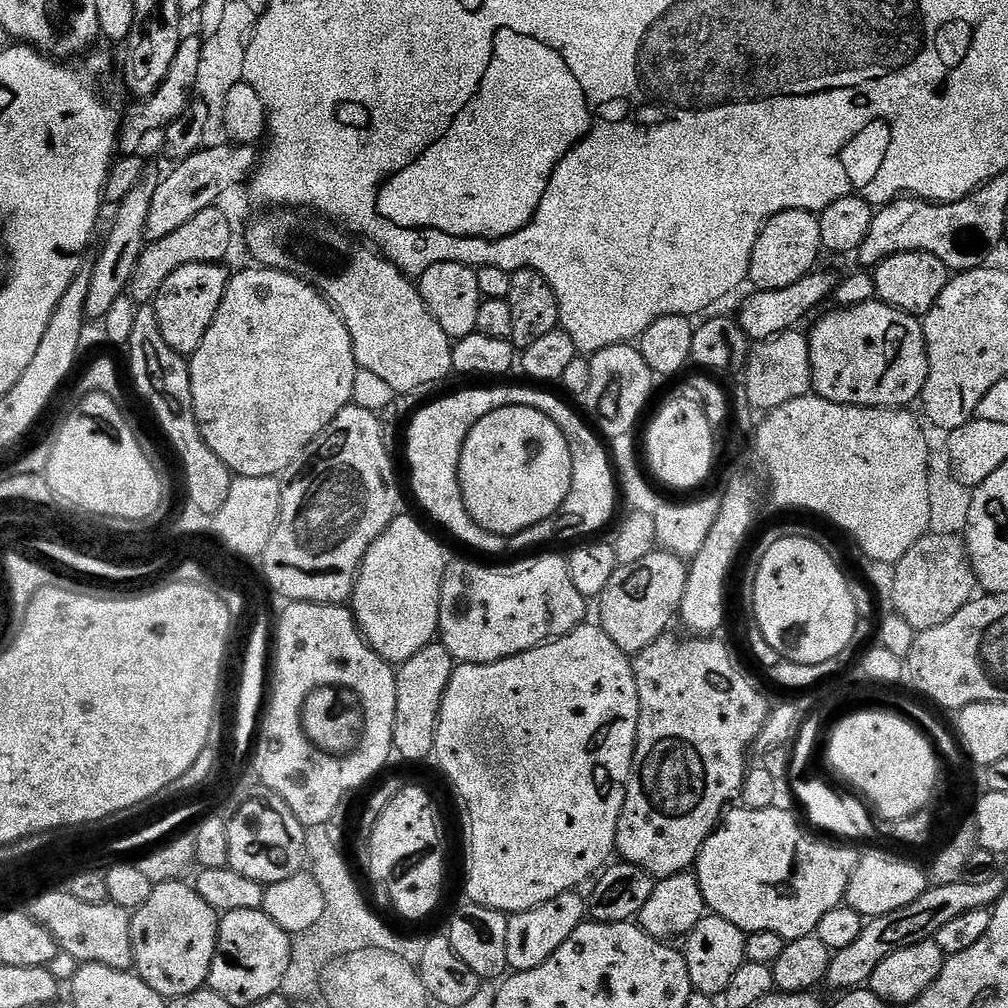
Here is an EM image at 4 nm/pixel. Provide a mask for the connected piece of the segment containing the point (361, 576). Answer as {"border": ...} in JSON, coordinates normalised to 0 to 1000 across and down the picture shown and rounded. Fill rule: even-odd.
{"border":[[[394,511],[385,525],[367,542],[363,554],[357,559],[353,580],[349,582],[347,602],[353,620],[365,640],[390,661],[401,659],[415,645],[434,634],[437,621],[437,586],[440,580],[442,551],[440,544],[409,512]]]}

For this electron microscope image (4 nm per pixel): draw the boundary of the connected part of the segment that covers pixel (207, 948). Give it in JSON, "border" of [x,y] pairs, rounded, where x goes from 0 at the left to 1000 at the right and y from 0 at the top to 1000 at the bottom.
{"border":[[[174,873],[168,877],[156,877],[145,899],[136,901],[131,910],[131,955],[134,967],[143,972],[149,982],[164,990],[188,988],[199,983],[206,975],[217,926],[218,909],[194,886],[189,876]]]}

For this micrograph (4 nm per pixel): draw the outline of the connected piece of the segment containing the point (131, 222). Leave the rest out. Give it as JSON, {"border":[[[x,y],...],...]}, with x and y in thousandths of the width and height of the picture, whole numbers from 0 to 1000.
{"border":[[[146,160],[138,174],[136,184],[129,192],[125,192],[122,200],[116,203],[111,224],[107,230],[103,246],[95,260],[91,262],[89,289],[86,292],[84,313],[88,315],[101,317],[116,299],[117,295],[124,293],[128,280],[132,276],[137,256],[143,250],[146,238],[144,236],[145,220],[148,219],[149,204],[152,203],[153,191],[162,179],[162,172],[158,165]]]}

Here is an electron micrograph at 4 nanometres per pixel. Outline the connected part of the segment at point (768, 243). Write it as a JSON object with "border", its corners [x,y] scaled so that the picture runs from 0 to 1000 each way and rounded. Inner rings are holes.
{"border":[[[791,206],[774,210],[758,222],[752,232],[752,240],[748,240],[742,278],[747,282],[747,287],[756,290],[788,284],[788,280],[792,280],[811,265],[810,257],[813,254],[815,254],[813,213]]]}

